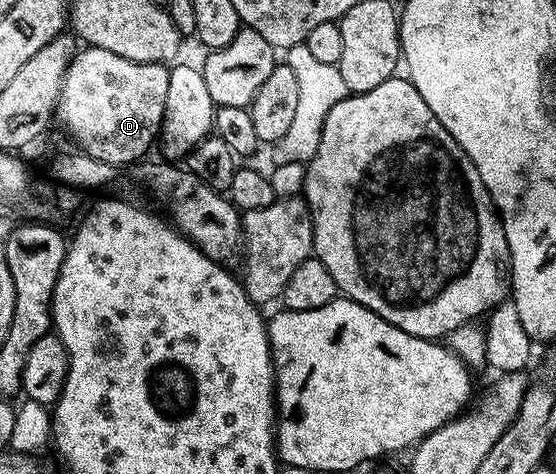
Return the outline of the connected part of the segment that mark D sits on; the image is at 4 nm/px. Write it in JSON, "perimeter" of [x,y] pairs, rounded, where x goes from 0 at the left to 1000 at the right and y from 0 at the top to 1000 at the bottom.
{"perimeter":[[[173,97],[144,103],[121,139],[113,162],[113,192],[99,222],[97,247],[121,272],[140,314],[209,354],[227,342],[243,342],[270,308],[281,306],[286,272],[297,245],[297,200],[304,196],[306,146],[290,131],[241,131],[210,118],[210,110],[189,110]]]}

